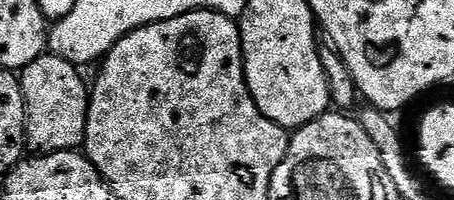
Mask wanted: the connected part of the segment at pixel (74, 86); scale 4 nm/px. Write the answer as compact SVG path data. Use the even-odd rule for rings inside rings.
M45 54L20 69L18 79L24 95L26 144L33 153L74 152L84 143L88 117L89 85L80 77L81 69L66 58Z

